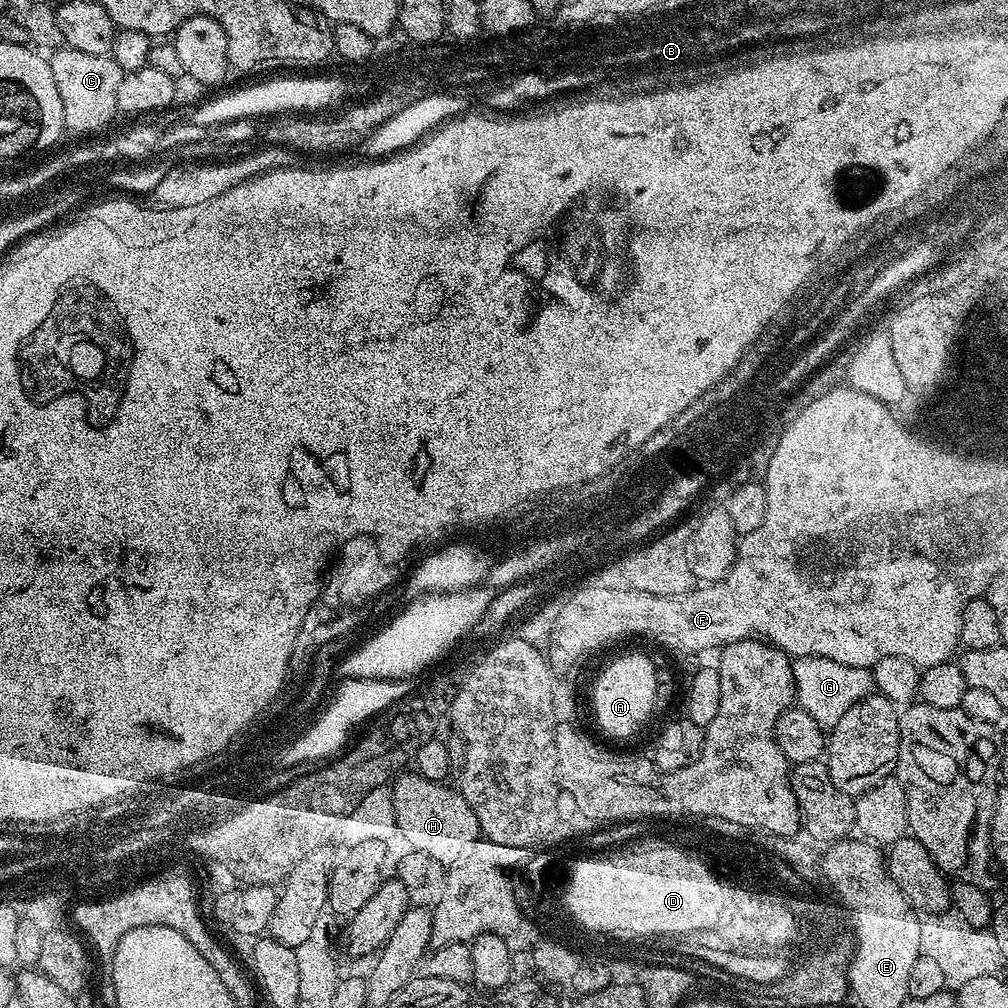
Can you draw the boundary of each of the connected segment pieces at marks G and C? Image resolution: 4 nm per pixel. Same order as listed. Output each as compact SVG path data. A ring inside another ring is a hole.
M797 656L792 660L792 673L796 683L796 700L799 707L804 708L806 714L810 714L810 718L814 718L814 722L818 722L818 726L825 730L838 726L838 718L842 718L842 714L846 714L846 710L850 710L854 702L871 696L874 692L873 673L869 669L842 666L842 662L834 662L830 658Z
M61 46L47 61L50 74L54 74L54 86L58 86L58 98L62 98L62 118L67 117L72 127L92 134L118 116L118 82L122 82L125 72L111 55L85 54L83 50Z

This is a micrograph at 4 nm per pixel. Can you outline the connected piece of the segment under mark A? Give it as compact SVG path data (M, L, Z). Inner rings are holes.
M628 652L625 656L613 655L599 670L598 677L600 680L590 685L590 692L596 696L596 704L590 708L591 715L613 734L613 741L620 742L634 735L651 718L652 711L657 711L658 667L640 652Z

